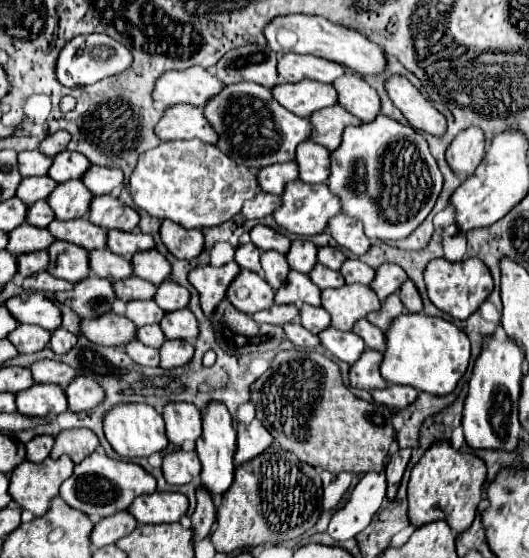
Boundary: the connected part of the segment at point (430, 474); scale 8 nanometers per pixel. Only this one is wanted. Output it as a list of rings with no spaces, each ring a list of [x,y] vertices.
[[[434,441],[420,461],[414,465],[408,481],[408,515],[414,527],[432,521],[446,521],[456,533],[470,527],[476,515],[476,507],[482,499],[486,481],[484,461],[476,455],[454,449],[450,441]]]

